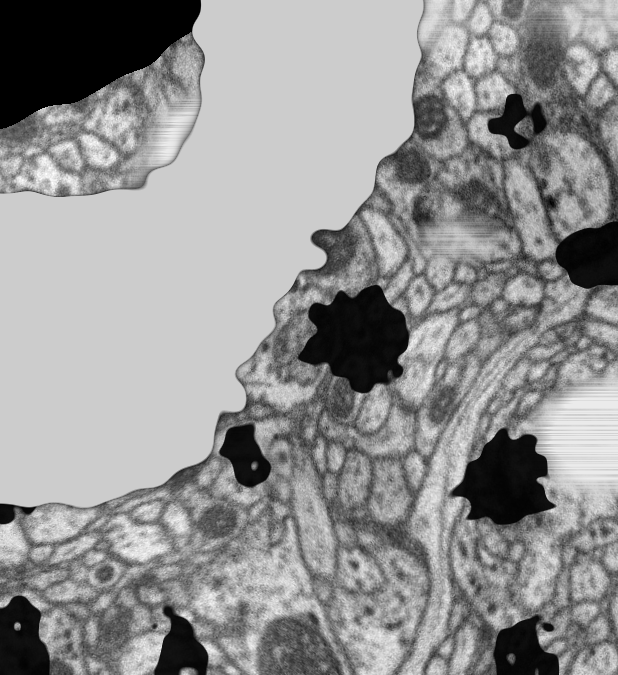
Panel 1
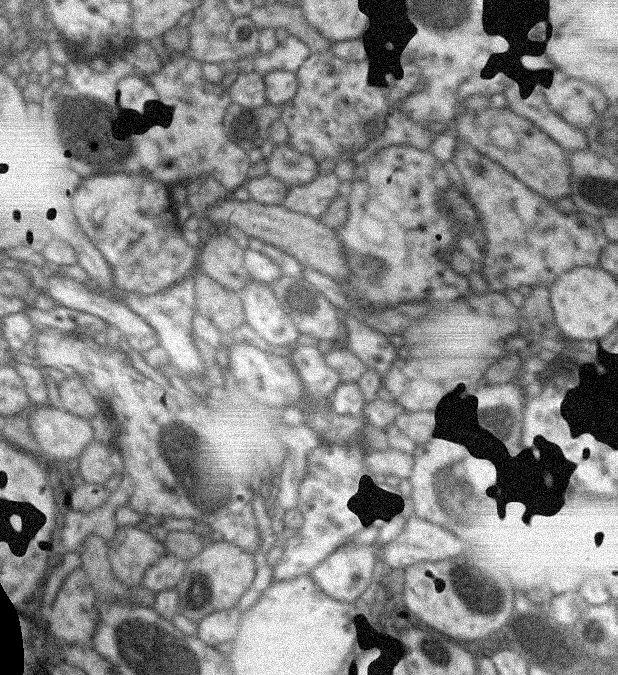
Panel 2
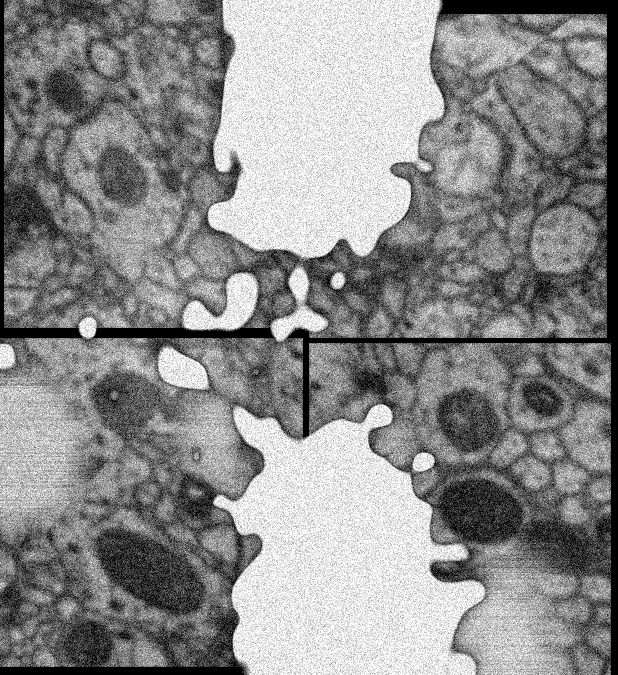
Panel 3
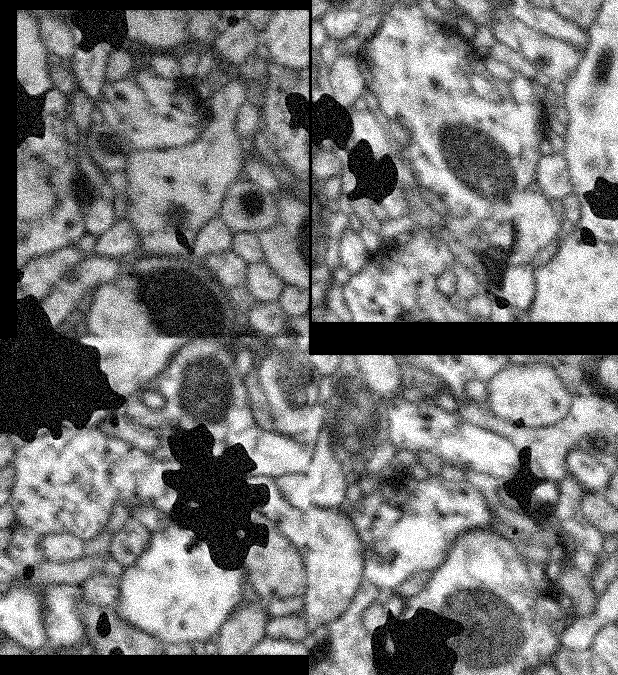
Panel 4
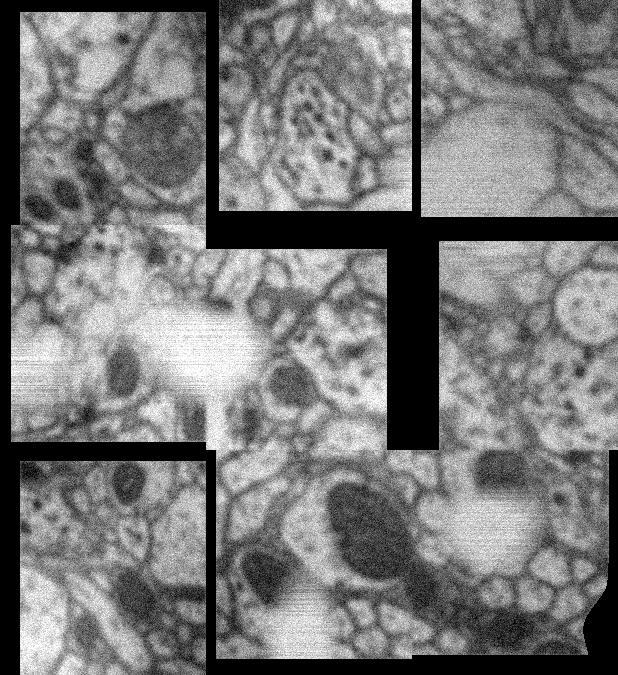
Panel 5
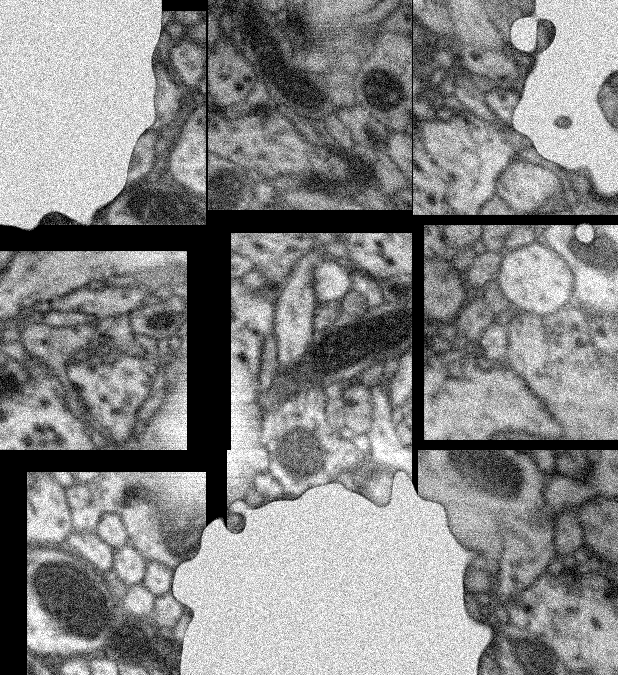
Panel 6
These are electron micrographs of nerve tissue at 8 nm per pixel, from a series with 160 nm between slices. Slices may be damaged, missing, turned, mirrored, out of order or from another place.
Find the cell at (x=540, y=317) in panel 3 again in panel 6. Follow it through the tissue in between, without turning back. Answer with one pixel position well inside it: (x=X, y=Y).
(x=556, y=354)

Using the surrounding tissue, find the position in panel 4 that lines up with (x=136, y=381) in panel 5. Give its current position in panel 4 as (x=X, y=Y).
(x=500, y=173)

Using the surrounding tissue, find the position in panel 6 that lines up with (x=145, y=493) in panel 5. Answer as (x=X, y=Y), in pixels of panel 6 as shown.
(x=399, y=103)

